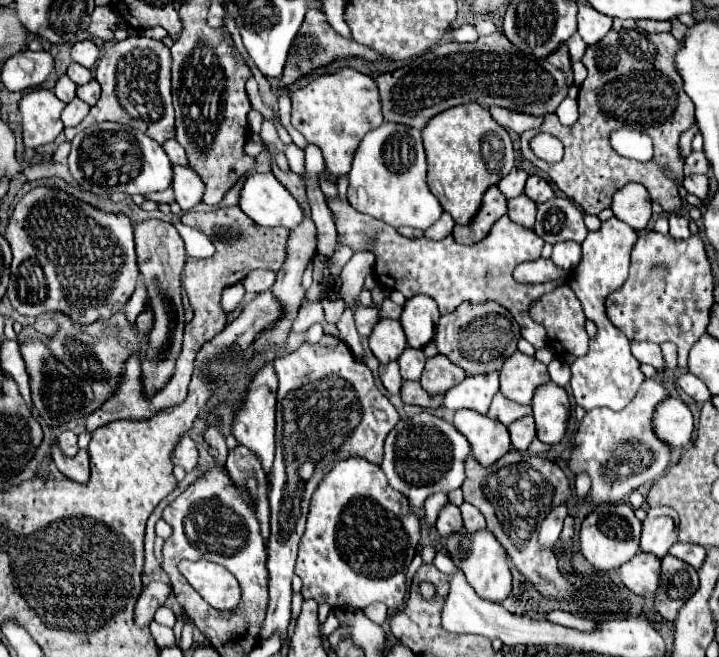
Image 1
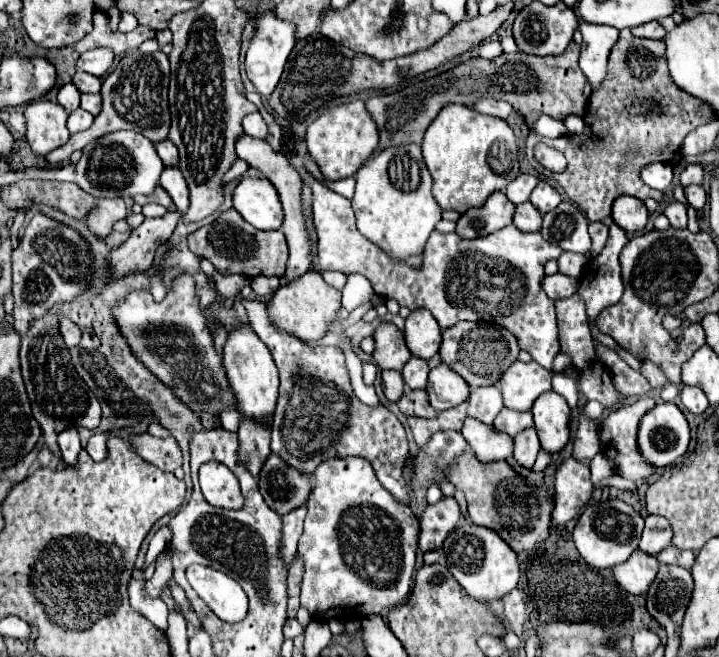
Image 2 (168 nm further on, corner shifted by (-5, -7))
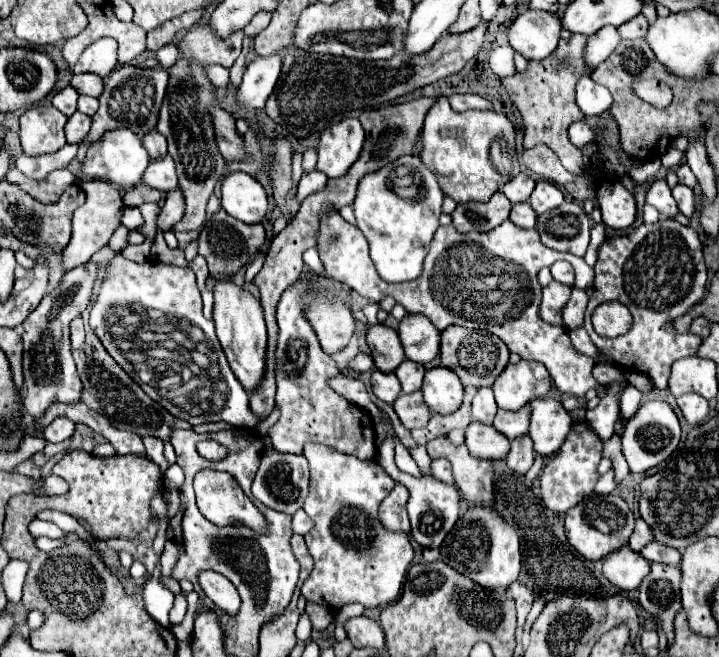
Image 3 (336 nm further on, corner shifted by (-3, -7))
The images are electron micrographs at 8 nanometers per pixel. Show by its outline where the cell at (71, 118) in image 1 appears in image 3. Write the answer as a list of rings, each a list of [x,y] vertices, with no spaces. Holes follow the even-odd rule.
[[[74,112],[72,118],[68,118],[66,128],[64,128],[66,142],[68,144],[80,144],[86,138],[86,134],[88,134],[90,124],[92,124],[90,116],[84,116],[82,112]]]

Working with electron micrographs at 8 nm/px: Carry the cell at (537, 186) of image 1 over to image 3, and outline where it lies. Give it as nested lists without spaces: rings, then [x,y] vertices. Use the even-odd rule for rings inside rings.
[[[548,180],[536,182],[536,188],[534,188],[532,196],[530,196],[530,206],[534,208],[536,214],[548,212],[548,210],[560,206],[562,202],[564,202],[564,194],[556,184],[552,184]]]

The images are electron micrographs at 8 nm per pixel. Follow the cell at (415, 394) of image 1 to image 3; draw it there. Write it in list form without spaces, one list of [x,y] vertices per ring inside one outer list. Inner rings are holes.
[[[412,392],[412,394],[400,394],[394,402],[394,412],[398,414],[400,422],[412,430],[412,428],[422,428],[430,420],[430,410],[422,400],[422,392]]]

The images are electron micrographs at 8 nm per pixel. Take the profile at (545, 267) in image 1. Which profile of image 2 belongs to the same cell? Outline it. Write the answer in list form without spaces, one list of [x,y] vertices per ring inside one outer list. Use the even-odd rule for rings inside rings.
[[[552,274],[546,276],[542,280],[542,288],[548,294],[550,300],[560,300],[560,298],[568,298],[578,290],[578,280],[572,276],[564,276],[564,274]]]

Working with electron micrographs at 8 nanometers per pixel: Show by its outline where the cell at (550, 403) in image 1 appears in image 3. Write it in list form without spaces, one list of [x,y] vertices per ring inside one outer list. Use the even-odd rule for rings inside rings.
[[[538,398],[530,402],[530,406],[532,406],[530,430],[534,450],[542,456],[550,456],[566,440],[572,428],[572,416],[558,400],[552,398]]]

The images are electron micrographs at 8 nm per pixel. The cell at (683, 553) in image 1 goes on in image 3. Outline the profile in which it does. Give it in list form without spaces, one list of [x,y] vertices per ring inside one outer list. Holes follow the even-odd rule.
[[[652,540],[652,544],[644,546],[640,550],[640,554],[648,560],[648,562],[662,562],[662,564],[670,564],[670,566],[680,566],[680,552],[668,546],[662,546],[660,542]]]

